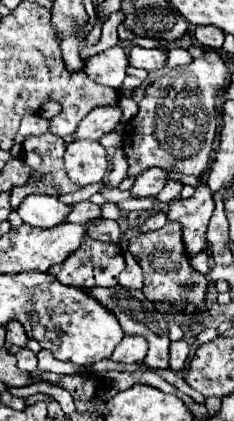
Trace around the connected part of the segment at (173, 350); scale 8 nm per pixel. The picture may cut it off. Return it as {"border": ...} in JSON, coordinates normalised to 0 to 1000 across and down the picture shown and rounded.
{"border":[[[761,808],[761,812],[735,812],[726,817],[726,874],[744,884],[761,879],[786,879],[795,874],[795,850],[803,850],[803,817],[786,808]]]}

